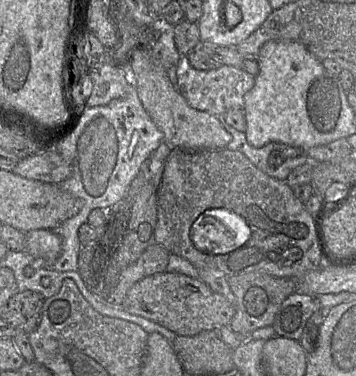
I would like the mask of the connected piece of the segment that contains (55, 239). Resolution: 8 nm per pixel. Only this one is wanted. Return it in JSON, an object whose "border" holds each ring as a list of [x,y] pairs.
{"border":[[[37,229],[25,233],[25,251],[43,265],[51,265],[60,256],[61,237],[53,230]]]}

